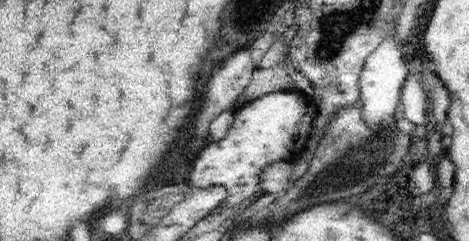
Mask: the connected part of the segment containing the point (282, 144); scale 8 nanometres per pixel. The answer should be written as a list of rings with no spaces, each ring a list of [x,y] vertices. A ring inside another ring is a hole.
[[[299,90],[271,92],[247,102],[219,142],[207,142],[199,156],[193,160],[189,182],[195,190],[207,190],[215,186],[227,188],[227,198],[215,208],[233,208],[245,200],[253,200],[263,194],[257,186],[259,174],[267,164],[277,160],[295,162],[307,148],[313,132],[313,118],[317,116],[315,104]]]

